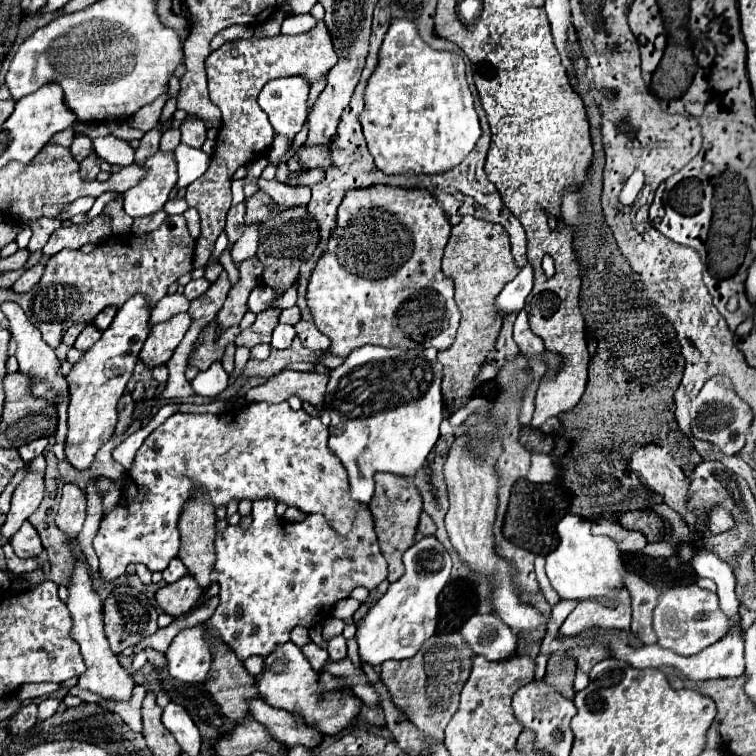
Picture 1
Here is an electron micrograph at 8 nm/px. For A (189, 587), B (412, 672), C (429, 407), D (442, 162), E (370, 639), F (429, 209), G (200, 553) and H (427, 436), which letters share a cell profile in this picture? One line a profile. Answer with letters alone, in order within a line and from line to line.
A
B
C H
D
E
F
G

